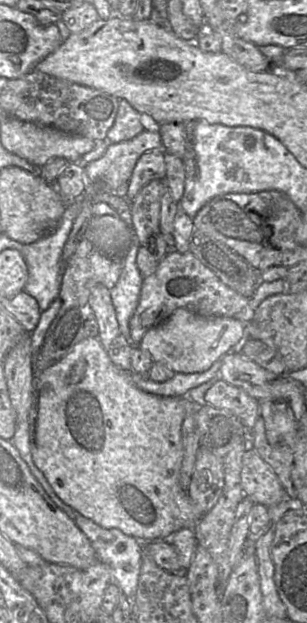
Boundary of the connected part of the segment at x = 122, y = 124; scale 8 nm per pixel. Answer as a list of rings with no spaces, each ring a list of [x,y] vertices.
[[[120,99],[115,121],[108,130],[105,140],[109,144],[117,144],[134,138],[142,131],[141,114],[126,100]]]

